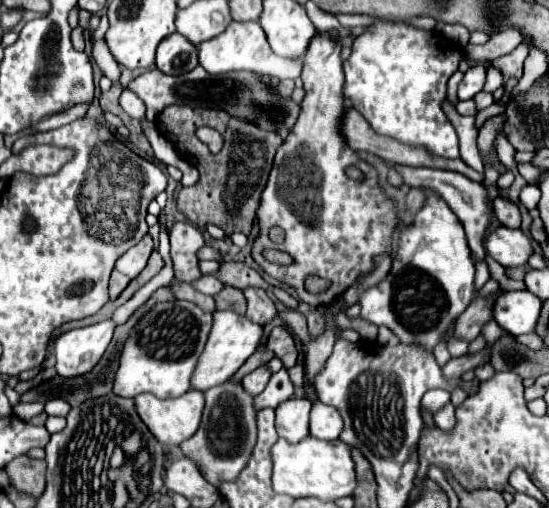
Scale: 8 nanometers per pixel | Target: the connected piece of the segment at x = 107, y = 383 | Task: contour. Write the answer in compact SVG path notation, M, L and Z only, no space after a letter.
M162 287L162 289L158 289L158 291L154 291L152 293L152 297L148 299L148 303L146 305L142 305L132 317L130 317L130 321L128 323L124 323L124 325L120 325L120 327L116 327L116 331L114 331L114 337L112 337L112 341L110 341L110 345L108 345L108 349L106 349L106 353L104 353L104 357L100 359L100 363L88 373L88 375L82 375L82 377L74 377L74 379L64 379L64 377L54 377L54 379L50 379L50 381L46 381L46 383L42 383L42 385L38 385L38 387L34 387L34 389L30 389L28 393L24 393L22 395L22 403L46 403L46 401L50 401L50 399L66 399L72 407L78 407L78 405L82 405L84 401L88 401L88 399L94 399L94 397L102 397L102 395L108 395L110 391L112 391L112 381L114 381L114 373L116 373L116 367L118 367L118 357L120 357L120 351L122 351L122 345L124 345L124 341L126 341L126 337L128 337L128 333L130 333L130 329L136 325L136 321L138 321L138 317L142 315L142 313L146 313L146 309L150 309L152 305L156 305L156 303L160 303L160 301L172 301L174 299L174 295L172 295L172 291L168 289L168 287Z

